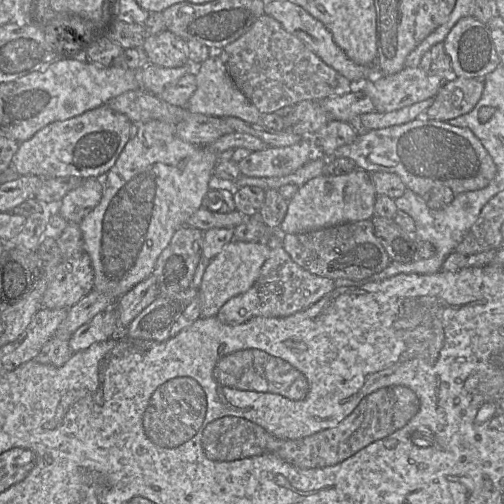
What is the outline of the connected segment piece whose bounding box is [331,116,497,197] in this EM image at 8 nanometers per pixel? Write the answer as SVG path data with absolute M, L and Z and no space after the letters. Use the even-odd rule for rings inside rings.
M425 116L382 129L369 130L348 145L338 147L332 158L348 158L368 173L397 174L406 187L420 196L438 187L448 187L455 195L486 187L496 176L493 158L469 129Z

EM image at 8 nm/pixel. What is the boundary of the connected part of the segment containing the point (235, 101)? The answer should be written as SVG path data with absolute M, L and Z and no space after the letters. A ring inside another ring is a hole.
M212 53L193 70L196 77L196 90L186 105L190 112L214 117L235 117L250 124L261 125L263 114L238 89L217 53Z

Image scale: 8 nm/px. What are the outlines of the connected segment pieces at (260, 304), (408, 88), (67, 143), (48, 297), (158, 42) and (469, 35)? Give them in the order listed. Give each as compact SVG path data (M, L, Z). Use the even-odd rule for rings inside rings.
M283 245L270 249L255 283L246 292L230 298L216 317L224 324L238 325L255 317L286 317L316 303L334 289L334 280L318 276L295 263Z
M408 67L392 75L377 74L370 80L354 83L356 90L363 91L374 104L375 111L380 113L399 110L428 98L434 98L446 79L437 75L431 75L420 67Z
M104 104L73 118L52 122L30 139L19 143L10 167L20 176L31 175L43 179L72 176L103 180L132 136L134 124L130 119Z
M83 251L63 259L56 267L41 301L41 307L69 309L85 297L94 285L94 273L89 255Z
M167 29L157 35L147 35L141 48L149 64L176 68L189 62L186 41Z
M473 16L463 17L454 25L444 48L456 77L484 79L501 64L487 24Z

